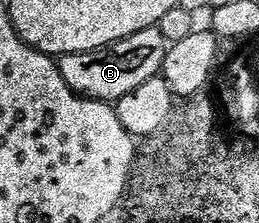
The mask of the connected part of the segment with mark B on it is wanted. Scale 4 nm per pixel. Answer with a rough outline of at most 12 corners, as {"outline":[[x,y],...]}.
{"outline":[[156,26],[107,48],[58,57],[88,100],[117,102],[162,73]]}

